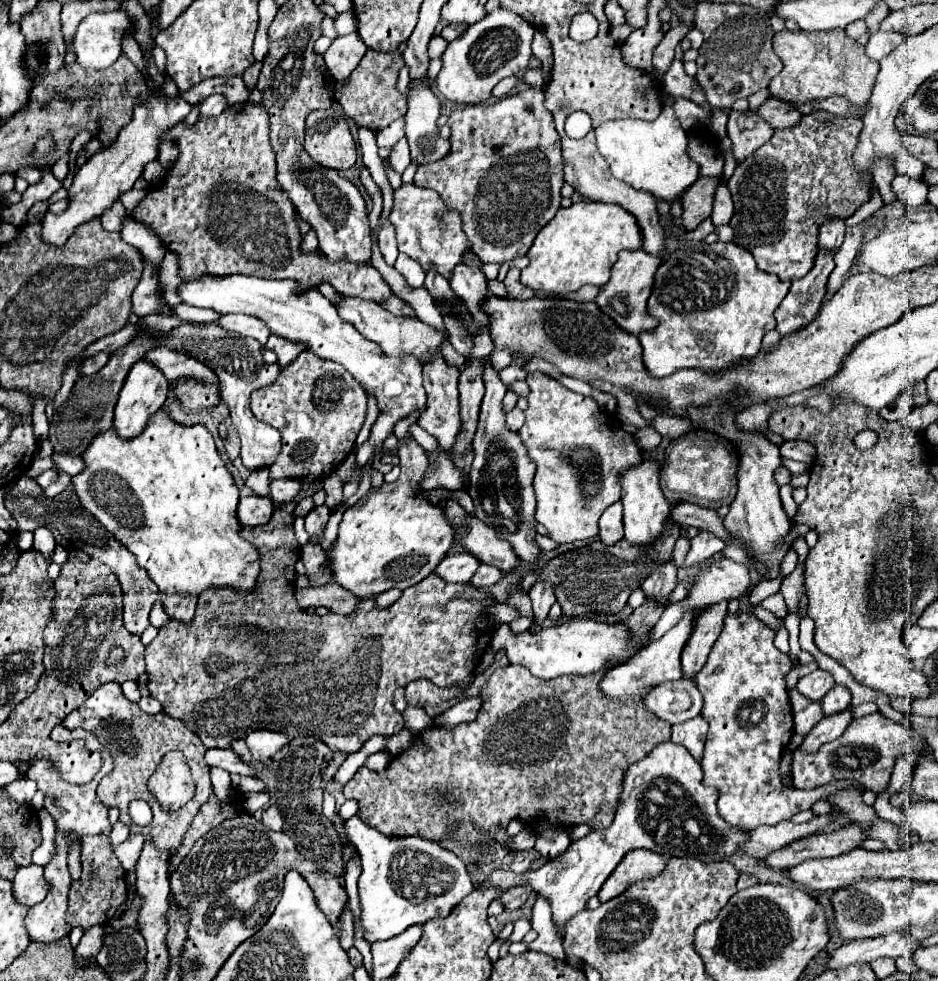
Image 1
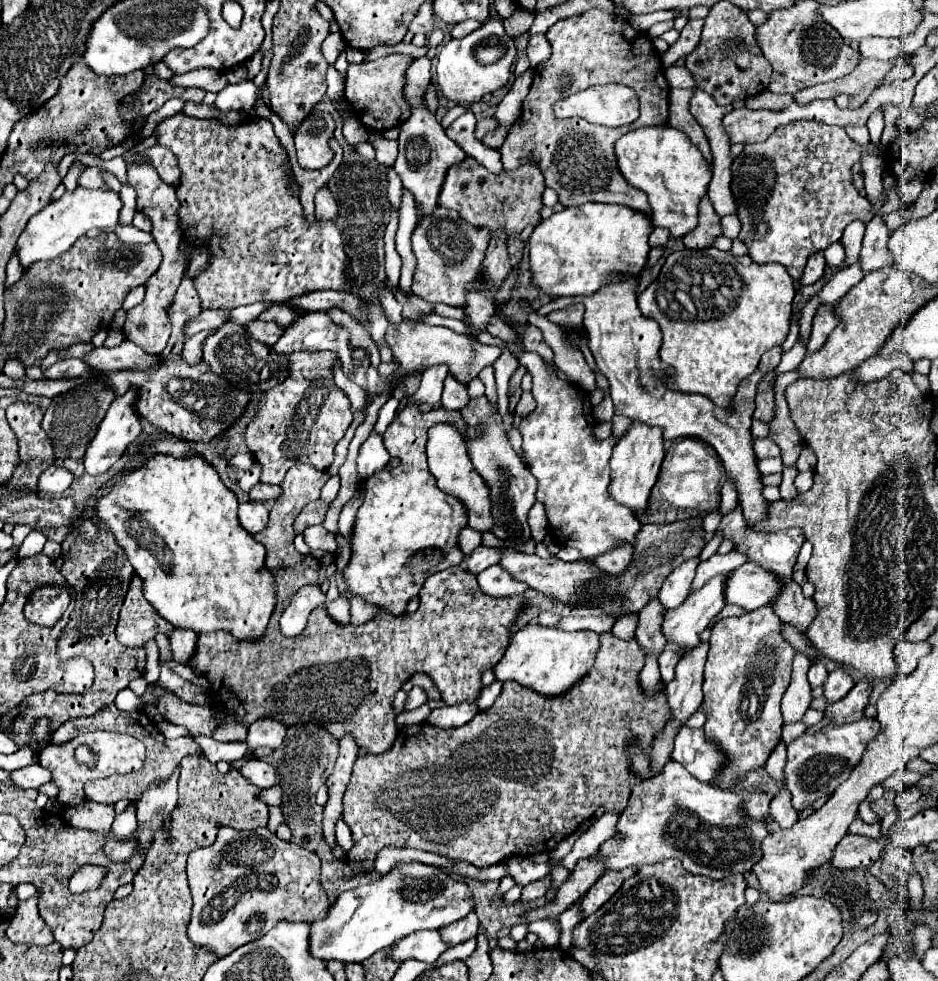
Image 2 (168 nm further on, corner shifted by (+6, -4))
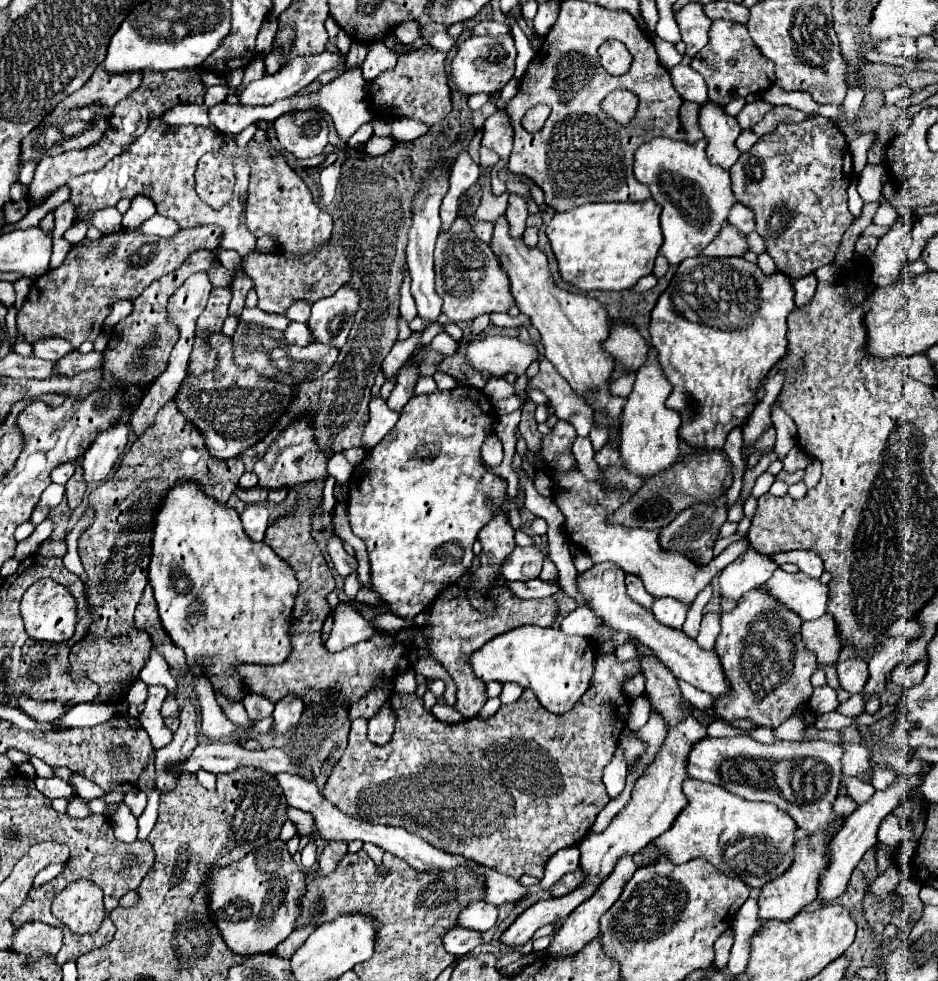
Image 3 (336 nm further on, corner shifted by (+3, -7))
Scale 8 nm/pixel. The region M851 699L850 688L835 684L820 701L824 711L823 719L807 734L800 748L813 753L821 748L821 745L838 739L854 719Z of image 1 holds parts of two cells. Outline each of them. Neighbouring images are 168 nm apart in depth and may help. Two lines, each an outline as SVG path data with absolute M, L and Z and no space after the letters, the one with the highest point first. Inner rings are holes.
M835 684L830 692L827 692L820 701L824 716L833 716L835 713L844 711L844 709L851 706L851 699L852 695L850 688L841 684Z
M851 705L833 716L823 716L823 719L807 734L800 748L808 753L813 753L821 748L821 745L838 739L854 719L852 712Z

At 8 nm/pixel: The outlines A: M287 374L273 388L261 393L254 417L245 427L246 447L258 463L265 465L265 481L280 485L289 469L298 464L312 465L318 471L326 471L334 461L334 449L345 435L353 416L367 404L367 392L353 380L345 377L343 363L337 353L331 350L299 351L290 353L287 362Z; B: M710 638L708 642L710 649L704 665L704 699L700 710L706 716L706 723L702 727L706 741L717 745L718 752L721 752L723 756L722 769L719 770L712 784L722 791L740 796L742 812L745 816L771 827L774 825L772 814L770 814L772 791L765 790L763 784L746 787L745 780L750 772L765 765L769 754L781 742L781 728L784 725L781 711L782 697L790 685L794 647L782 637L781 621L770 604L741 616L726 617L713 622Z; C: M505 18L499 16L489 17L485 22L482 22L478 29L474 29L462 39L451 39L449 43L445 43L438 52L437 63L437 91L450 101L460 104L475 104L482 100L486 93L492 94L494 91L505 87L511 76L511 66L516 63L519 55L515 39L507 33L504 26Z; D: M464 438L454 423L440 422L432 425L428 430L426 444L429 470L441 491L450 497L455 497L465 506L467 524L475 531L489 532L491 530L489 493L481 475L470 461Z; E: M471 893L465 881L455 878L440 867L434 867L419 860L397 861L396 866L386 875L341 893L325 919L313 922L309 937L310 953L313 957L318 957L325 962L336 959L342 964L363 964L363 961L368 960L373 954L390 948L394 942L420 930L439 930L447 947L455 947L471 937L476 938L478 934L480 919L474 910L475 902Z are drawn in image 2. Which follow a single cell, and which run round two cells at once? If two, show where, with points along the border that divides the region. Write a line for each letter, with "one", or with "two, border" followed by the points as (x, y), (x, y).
A: two, border (339, 360), (333, 367), (332, 380), (347, 397), (352, 416)
B: one
C: one
D: one
E: two, border (473, 910), (455, 920), (437, 929)

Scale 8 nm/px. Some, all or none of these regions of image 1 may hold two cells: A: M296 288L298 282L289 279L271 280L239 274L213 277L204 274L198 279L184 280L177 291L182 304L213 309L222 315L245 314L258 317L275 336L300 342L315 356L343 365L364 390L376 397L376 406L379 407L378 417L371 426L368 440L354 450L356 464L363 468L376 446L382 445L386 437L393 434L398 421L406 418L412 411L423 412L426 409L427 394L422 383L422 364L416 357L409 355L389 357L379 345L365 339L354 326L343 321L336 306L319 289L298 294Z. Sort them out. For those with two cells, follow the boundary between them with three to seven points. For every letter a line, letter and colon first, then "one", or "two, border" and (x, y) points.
A: one

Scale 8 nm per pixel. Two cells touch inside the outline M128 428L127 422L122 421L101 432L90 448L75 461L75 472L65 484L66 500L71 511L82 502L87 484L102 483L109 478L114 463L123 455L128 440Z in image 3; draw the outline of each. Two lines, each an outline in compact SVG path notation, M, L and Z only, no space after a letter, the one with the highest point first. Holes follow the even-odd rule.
M122 421L97 436L83 454L82 470L85 485L102 483L109 478L116 460L123 455L128 440L127 422Z
M80 455L76 462L75 472L65 484L65 495L68 501L68 508L75 510L77 506L82 502L84 492L87 490L87 486L83 480L82 470L83 455Z

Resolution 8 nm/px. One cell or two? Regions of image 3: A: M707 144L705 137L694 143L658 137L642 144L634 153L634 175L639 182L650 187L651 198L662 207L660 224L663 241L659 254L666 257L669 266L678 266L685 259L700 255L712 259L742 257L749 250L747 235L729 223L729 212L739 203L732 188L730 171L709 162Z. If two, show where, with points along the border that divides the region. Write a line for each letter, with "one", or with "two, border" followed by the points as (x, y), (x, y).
A: two, border (729, 223), (701, 252), (702, 254)

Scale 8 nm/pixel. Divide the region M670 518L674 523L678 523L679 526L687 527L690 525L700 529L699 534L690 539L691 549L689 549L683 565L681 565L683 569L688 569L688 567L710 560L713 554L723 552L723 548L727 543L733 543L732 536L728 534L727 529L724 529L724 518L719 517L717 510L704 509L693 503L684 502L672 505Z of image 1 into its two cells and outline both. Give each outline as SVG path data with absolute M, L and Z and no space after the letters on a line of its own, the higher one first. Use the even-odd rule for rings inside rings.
M693 503L672 505L670 518L679 526L692 526L703 531L710 531L715 537L726 543L733 543L733 538L724 529L724 518L719 517L717 510L704 509Z
M700 530L698 533L696 537L690 539L691 549L689 549L689 553L687 553L687 557L685 557L683 565L681 565L683 569L688 569L688 567L710 560L713 554L723 552L723 548L727 544L715 537L710 531Z

